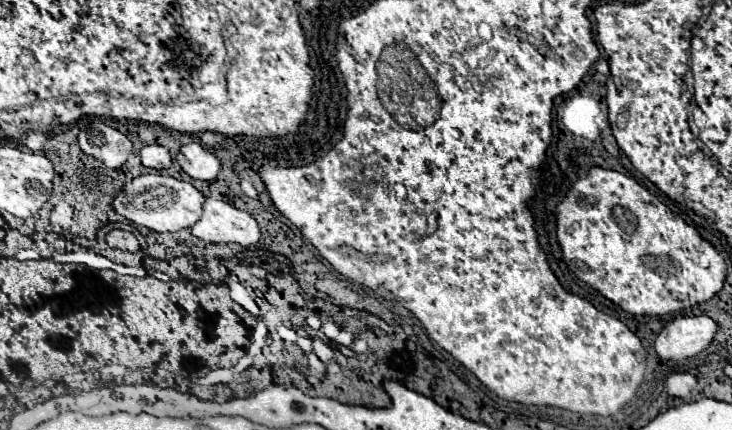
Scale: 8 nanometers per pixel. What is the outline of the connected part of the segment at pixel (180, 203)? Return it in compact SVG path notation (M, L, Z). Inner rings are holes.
M148 173L132 179L112 201L112 207L116 213L124 215L126 219L144 225L156 233L166 233L166 231L178 231L184 227L194 227L194 223L202 215L202 203L206 197L192 185L180 179L174 179L170 175L162 173Z

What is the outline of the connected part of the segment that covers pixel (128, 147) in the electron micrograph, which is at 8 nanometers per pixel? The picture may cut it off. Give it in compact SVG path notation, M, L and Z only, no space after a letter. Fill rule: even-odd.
M92 121L80 129L78 145L86 155L96 157L110 169L122 167L132 153L132 141L104 121Z

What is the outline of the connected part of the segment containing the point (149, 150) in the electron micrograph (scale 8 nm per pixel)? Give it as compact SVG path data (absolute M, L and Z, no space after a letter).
M144 145L140 149L140 157L142 157L142 165L148 169L168 169L172 163L172 157L168 153L166 147L162 145Z

